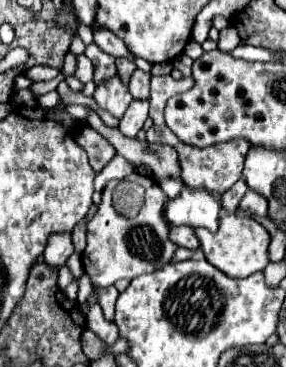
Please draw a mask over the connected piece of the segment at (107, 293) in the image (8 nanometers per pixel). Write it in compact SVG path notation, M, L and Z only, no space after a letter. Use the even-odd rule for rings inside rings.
M93 285L93 293L97 295L97 301L99 301L99 305L103 307L105 319L113 321L115 301L117 301L117 295L119 295L119 291L115 289L115 285L109 285L109 287L103 287L103 289L99 289L99 285Z

